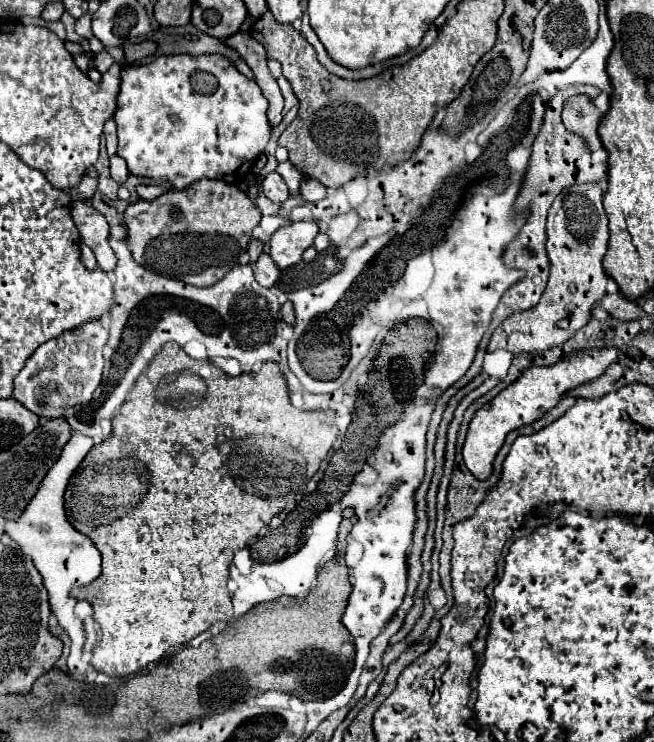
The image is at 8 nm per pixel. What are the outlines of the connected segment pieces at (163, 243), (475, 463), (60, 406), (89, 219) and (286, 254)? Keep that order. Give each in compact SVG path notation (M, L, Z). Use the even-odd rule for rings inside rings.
M199 179L189 189L173 189L153 201L131 203L125 213L127 245L133 259L149 271L195 287L221 281L237 265L259 221L257 205L237 185L217 179Z
M593 349L583 351L579 355L563 355L563 359L551 367L529 367L515 383L503 389L493 401L489 401L483 409L479 409L469 425L467 439L463 445L463 461L473 477L485 481L493 471L493 461L507 437L513 429L535 423L549 409L553 409L559 399L579 385L591 383L603 375L603 371L617 359L617 349Z
M101 321L85 323L77 329L43 343L15 377L13 397L39 417L63 417L65 409L91 401L93 391L101 383L103 347L107 343L107 329Z
M85 201L71 203L71 215L79 229L81 241L89 245L97 257L97 263L103 271L113 271L117 265L117 257L109 245L109 223L107 219L87 205Z
M297 221L277 229L269 241L269 255L279 269L287 269L301 261L301 253L313 245L319 227L315 221Z

